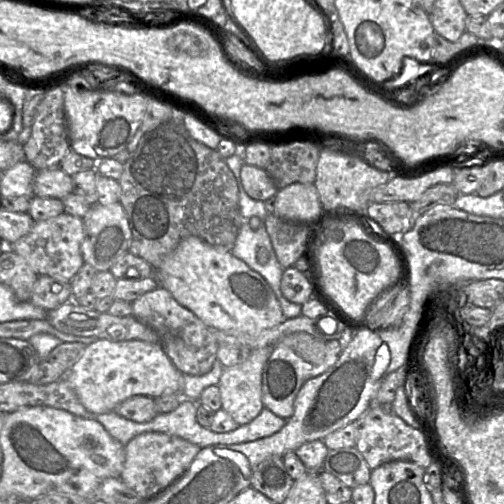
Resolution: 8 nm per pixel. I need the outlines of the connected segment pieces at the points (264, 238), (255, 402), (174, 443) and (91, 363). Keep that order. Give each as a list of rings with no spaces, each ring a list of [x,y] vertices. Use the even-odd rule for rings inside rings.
[[[248,219],[242,220],[230,253],[265,279],[279,301],[285,319],[301,315],[301,305],[288,301],[281,292],[280,283],[284,269],[276,258],[262,220],[257,230],[249,227]]]
[[[270,348],[251,350],[246,361],[241,364],[224,368],[217,384],[220,391],[221,408],[238,424],[244,425],[252,421],[264,408],[262,402],[262,371],[269,356]]]
[[[162,432],[141,433],[125,445],[125,461],[119,478],[142,499],[151,499],[186,472],[200,449],[178,436]]]
[[[98,339],[85,346],[81,357],[64,377],[91,416],[112,412],[120,403],[134,396],[154,399],[181,393],[183,386],[183,374],[172,364],[160,343],[142,340]]]

